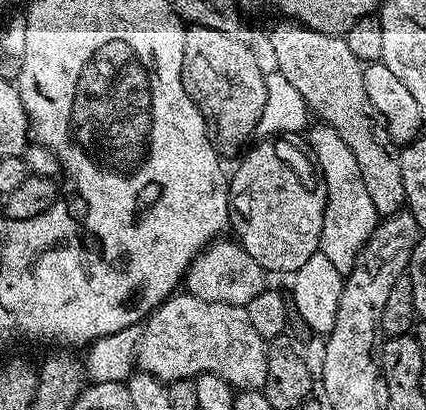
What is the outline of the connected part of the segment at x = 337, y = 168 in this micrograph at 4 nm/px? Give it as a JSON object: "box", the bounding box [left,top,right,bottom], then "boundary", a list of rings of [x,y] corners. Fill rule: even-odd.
{"box":[308,122,379,274],"boundary":[[[317,122],[308,129],[308,134],[308,151],[315,157],[321,181],[325,183],[325,213],[319,251],[335,265],[335,270],[348,274],[355,262],[362,259],[365,246],[379,223],[375,202],[371,202],[371,197],[367,194],[363,174],[359,174],[359,162],[355,162],[351,146],[339,138],[339,130],[324,122]]]}

